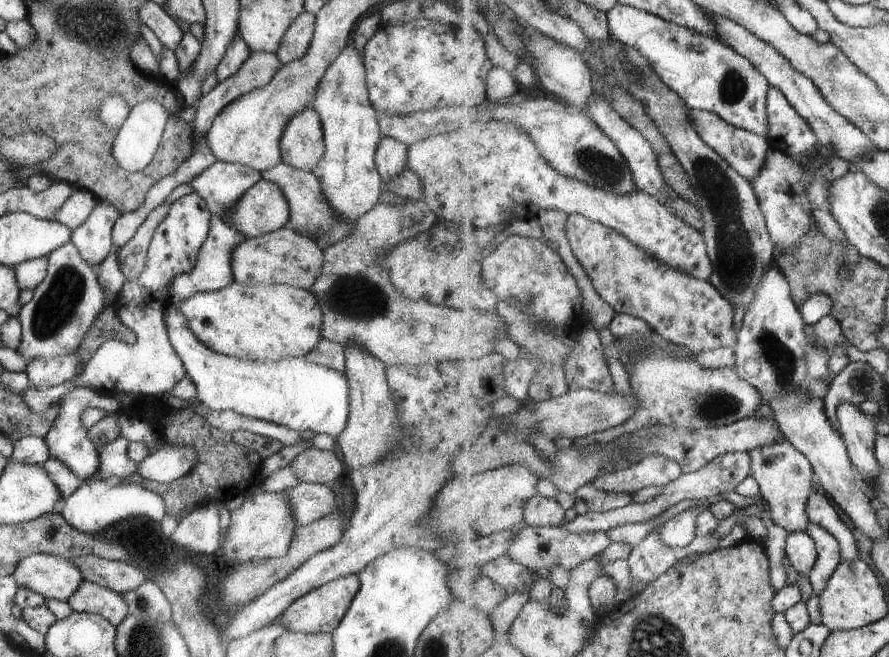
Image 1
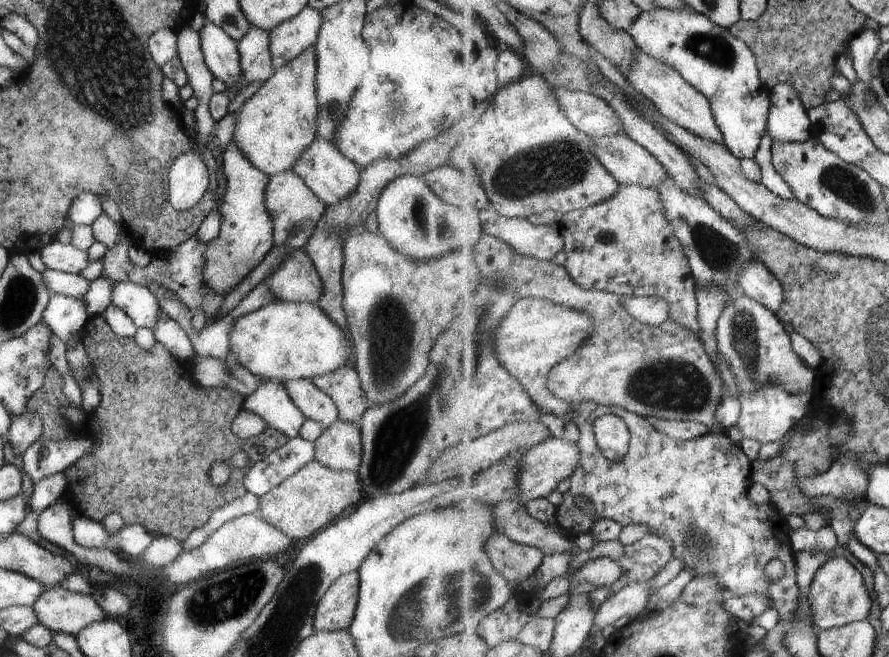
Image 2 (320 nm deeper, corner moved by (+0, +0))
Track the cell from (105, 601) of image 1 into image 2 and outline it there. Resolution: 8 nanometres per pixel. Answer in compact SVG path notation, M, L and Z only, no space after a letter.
M61 587L44 588L30 607L36 614L37 623L46 626L53 633L65 633L68 635L76 635L89 623L100 621L107 617L104 610L91 595L74 593Z

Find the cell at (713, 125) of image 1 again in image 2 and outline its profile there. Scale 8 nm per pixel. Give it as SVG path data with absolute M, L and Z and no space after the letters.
M637 49L635 63L632 64L632 70L626 74L626 79L639 94L646 96L654 104L655 108L667 118L692 133L725 145L724 134L716 123L716 116L712 114L709 99L692 84L689 84L685 77L681 76L680 72L665 64L665 62L653 58L645 51Z

